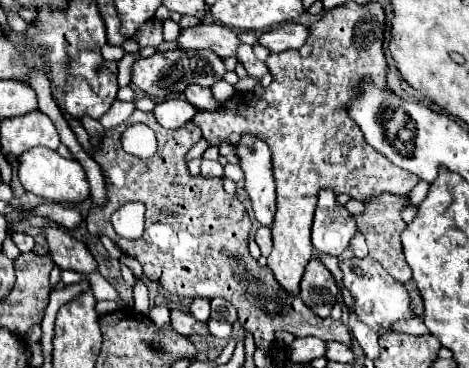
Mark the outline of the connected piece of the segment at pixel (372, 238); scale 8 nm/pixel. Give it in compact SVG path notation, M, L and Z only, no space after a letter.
M380 194L376 198L368 198L364 200L364 214L352 216L358 230L364 234L368 250L370 250L370 258L380 262L384 266L384 270L392 276L392 278L412 278L410 266L404 260L402 254L402 244L400 244L400 234L406 228L406 222L402 220L402 210L408 206L410 198L406 194Z

